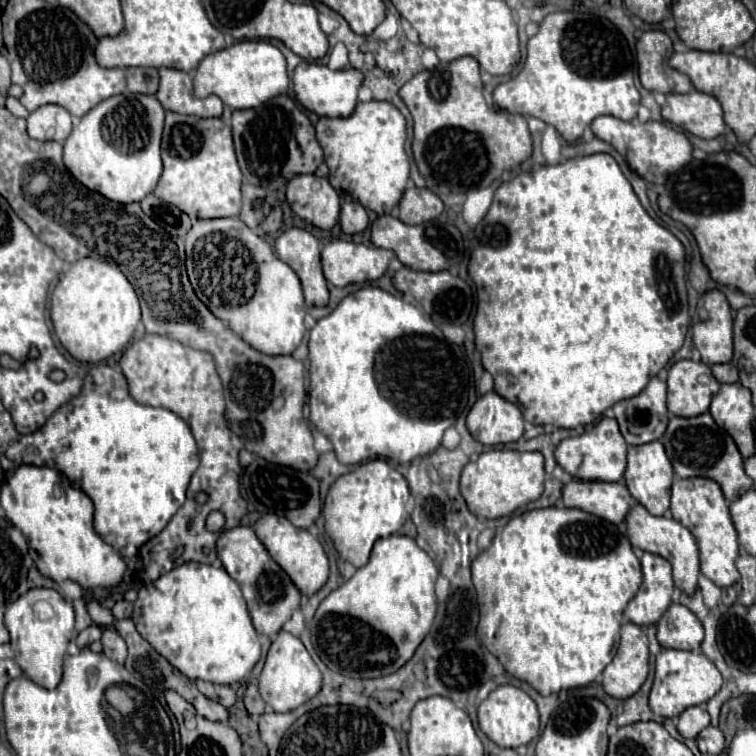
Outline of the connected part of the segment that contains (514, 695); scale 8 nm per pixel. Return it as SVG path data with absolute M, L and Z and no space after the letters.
M512 684L498 686L490 696L478 706L478 726L480 730L502 748L518 748L528 744L540 732L540 718L534 700L520 688Z

